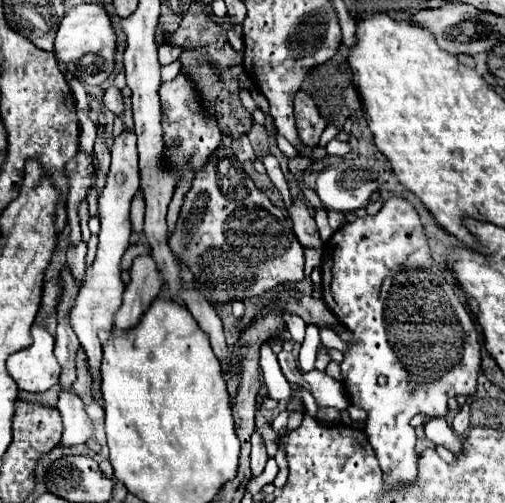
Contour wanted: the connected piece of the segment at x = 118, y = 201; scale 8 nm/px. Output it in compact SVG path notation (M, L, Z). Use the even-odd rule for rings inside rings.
M125 129L119 137L115 137L115 143L111 147L111 169L105 181L105 187L99 195L99 221L101 221L101 231L99 231L99 247L97 247L97 257L93 265L85 269L83 283L79 287L79 295L75 299L75 305L71 309L71 327L75 329L75 335L81 341L81 347L87 353L89 367L91 371L99 369L101 357L103 357L103 347L97 337L99 329L111 329L113 327L113 317L115 311L119 309L125 285L121 281L121 269L119 261L129 247L129 237L131 237L131 221L129 221L129 205L135 193L139 191L139 167L137 167L137 137L131 129Z

